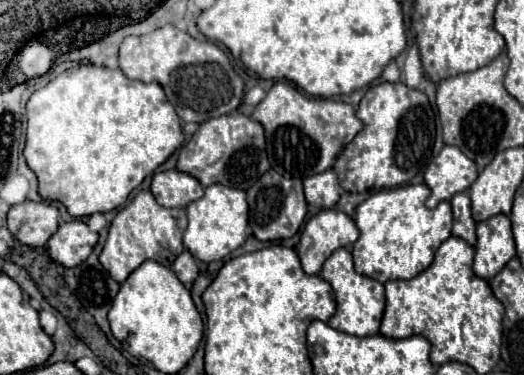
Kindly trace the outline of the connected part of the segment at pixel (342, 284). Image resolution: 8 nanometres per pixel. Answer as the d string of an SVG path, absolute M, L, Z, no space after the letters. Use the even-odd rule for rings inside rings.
M336 249L326 259L326 263L322 265L320 277L332 285L334 295L336 295L336 313L332 315L328 325L338 329L338 331L356 335L356 337L376 335L378 327L380 327L380 321L382 321L382 313L384 313L384 301L386 301L384 299L384 285L370 279L370 277L358 275L354 271L352 255L346 249Z

